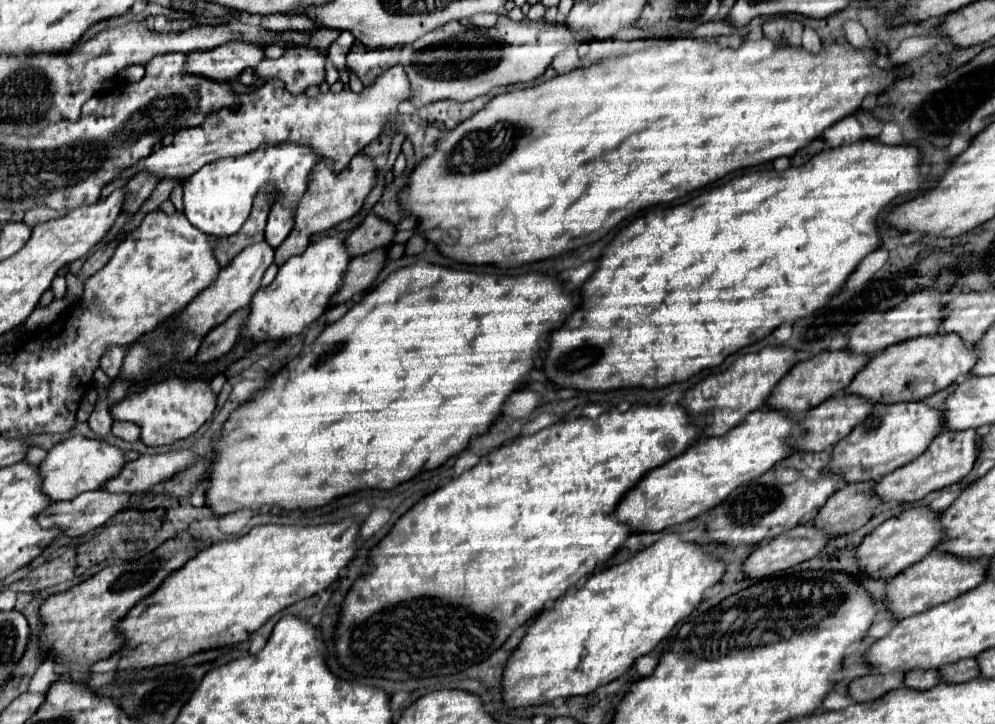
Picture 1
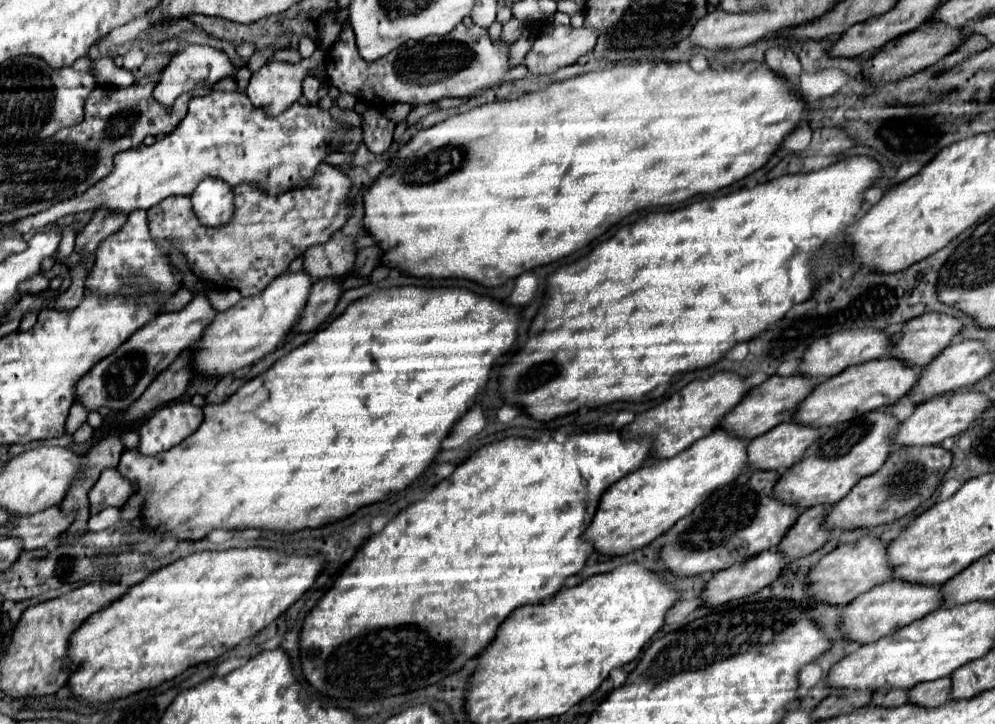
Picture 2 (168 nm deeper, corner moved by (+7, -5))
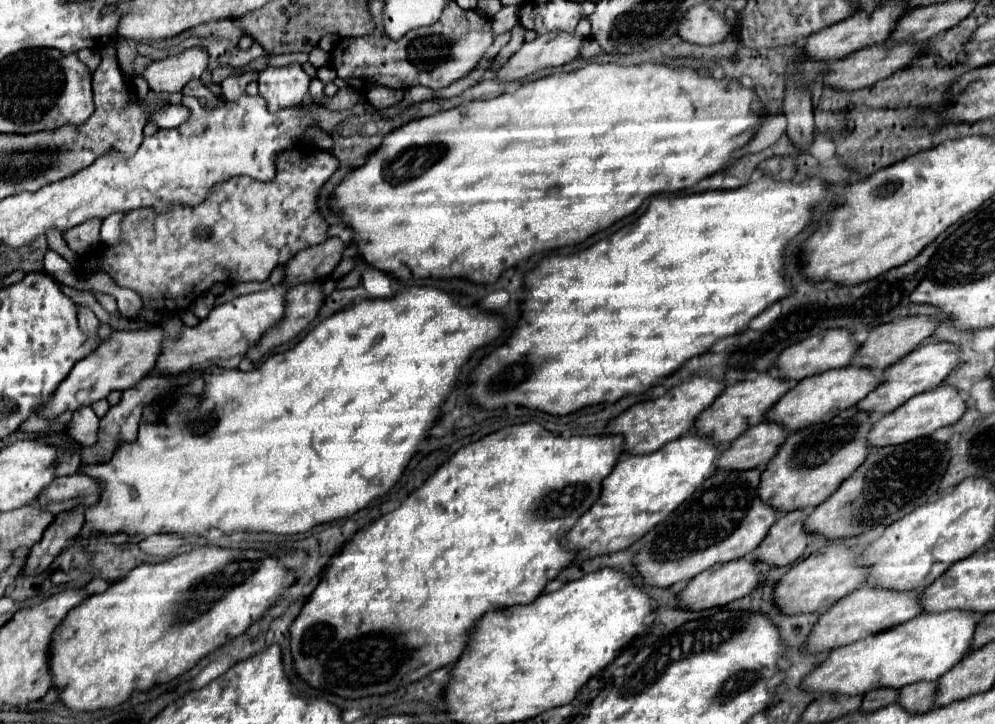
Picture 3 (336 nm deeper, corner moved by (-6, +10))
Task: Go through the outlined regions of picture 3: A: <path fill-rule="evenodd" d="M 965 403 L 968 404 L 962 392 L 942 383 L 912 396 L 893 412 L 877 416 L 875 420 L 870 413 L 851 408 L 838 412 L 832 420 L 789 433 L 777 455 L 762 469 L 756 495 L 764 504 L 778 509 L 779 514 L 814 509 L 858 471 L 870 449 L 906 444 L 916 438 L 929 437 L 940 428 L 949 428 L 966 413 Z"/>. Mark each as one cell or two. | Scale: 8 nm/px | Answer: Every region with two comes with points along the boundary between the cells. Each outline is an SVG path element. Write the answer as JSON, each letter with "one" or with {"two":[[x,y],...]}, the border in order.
{"A":{"two":[[873,419],[871,429],[867,435],[869,449]]}}

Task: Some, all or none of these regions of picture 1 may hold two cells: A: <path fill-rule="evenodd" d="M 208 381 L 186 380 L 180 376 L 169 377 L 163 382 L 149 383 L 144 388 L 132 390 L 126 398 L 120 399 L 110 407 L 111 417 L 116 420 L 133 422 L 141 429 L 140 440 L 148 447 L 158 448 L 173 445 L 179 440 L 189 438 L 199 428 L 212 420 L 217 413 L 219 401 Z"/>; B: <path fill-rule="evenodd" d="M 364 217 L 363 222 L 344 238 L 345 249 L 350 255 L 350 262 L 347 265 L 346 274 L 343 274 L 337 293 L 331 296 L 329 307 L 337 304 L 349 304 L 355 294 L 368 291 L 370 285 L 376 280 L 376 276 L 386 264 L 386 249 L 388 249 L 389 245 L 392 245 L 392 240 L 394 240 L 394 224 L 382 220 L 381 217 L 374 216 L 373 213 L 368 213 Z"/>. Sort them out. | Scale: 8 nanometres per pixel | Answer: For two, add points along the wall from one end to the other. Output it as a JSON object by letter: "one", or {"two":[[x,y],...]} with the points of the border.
{"A":"one","B":{"two":[[385,249],[383,247],[373,249],[362,255],[350,258]]}}

